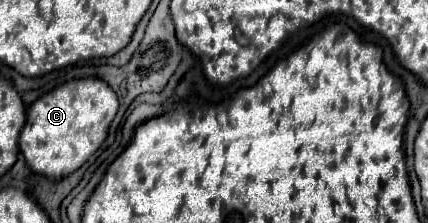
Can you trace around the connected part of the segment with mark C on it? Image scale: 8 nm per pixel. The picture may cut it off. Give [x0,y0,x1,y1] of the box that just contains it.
[19,78,117,180]

